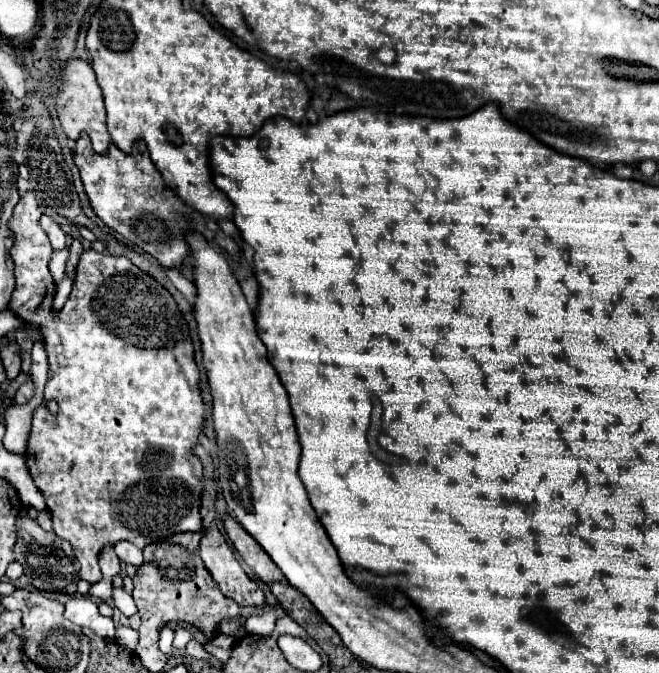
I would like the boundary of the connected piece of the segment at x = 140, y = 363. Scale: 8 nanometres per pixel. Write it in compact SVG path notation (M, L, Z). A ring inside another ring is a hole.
M27 191L15 205L9 221L9 229L15 233L15 243L11 247L11 257L15 261L11 309L19 313L25 323L41 327L49 355L45 403L33 413L27 465L53 515L53 531L71 543L81 563L81 579L95 583L101 579L97 557L107 545L127 539L143 549L175 533L203 531L199 515L203 465L193 453L205 423L205 403L199 385L201 373L195 363L189 325L175 299L159 281L135 267L127 257L97 253L93 249L85 251L77 265L73 291L53 319L55 285L48 267L53 248L39 225L39 217L41 211L35 193ZM51 399L59 405L57 413L51 413L47 407Z

